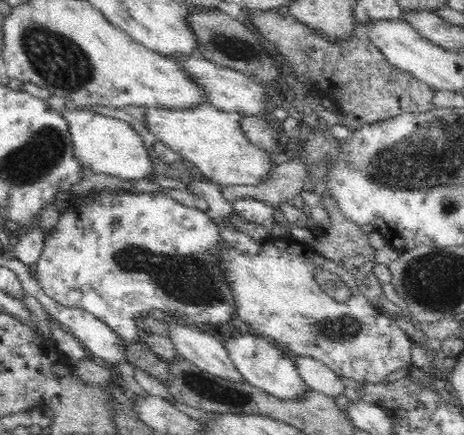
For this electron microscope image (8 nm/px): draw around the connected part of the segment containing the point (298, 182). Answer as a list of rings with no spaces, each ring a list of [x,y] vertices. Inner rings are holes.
[[[288,160],[273,165],[272,172],[257,185],[220,186],[220,192],[231,204],[237,199],[250,197],[278,206],[282,201],[290,202],[302,193],[309,173],[304,161]]]

